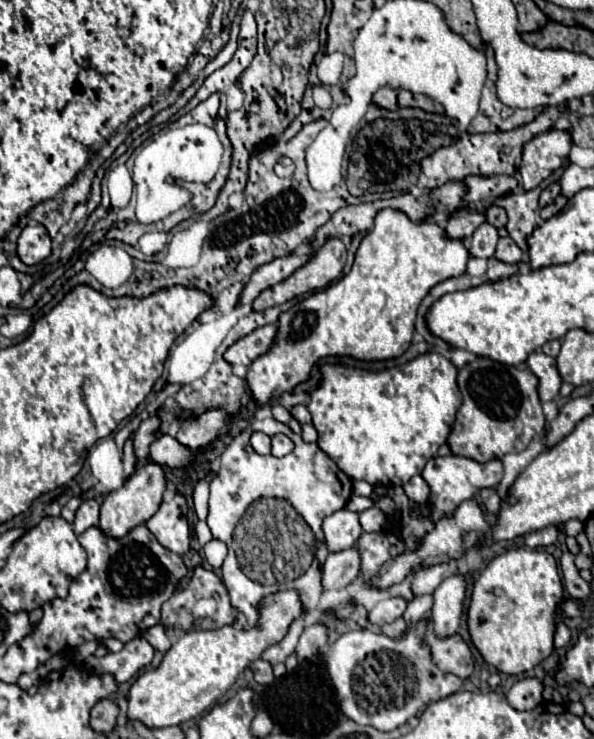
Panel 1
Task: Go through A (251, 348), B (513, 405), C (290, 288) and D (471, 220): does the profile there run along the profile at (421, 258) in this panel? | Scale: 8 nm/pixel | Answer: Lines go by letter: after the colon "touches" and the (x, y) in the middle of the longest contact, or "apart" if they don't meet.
A: touches (269, 348)
B: apart
C: touches (329, 284)
D: touches (452, 237)

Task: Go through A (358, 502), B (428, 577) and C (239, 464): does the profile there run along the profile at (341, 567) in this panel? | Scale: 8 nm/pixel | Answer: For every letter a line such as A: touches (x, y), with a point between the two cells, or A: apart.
A: apart
B: apart
C: touches (321, 572)

